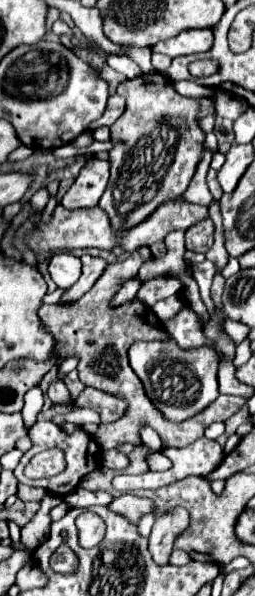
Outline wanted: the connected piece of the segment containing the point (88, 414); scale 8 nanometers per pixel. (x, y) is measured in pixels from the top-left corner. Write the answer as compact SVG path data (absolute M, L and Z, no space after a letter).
M77 409L77 411L69 411L69 413L63 413L59 417L53 419L53 423L63 423L63 421L71 421L71 423L77 423L77 425L85 425L85 423L95 423L95 425L101 425L101 419L95 411L91 409Z

